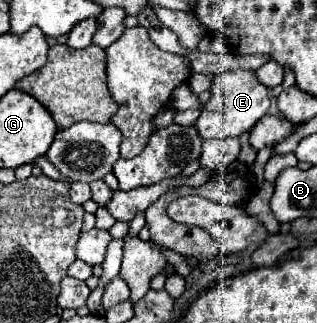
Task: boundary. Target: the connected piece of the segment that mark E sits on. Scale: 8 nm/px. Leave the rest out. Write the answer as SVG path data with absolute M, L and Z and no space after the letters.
M253 70L221 72L213 78L211 98L203 106L201 116L197 118L197 130L201 138L231 138L243 132L249 132L255 122L265 116L269 110L269 88L259 84Z

